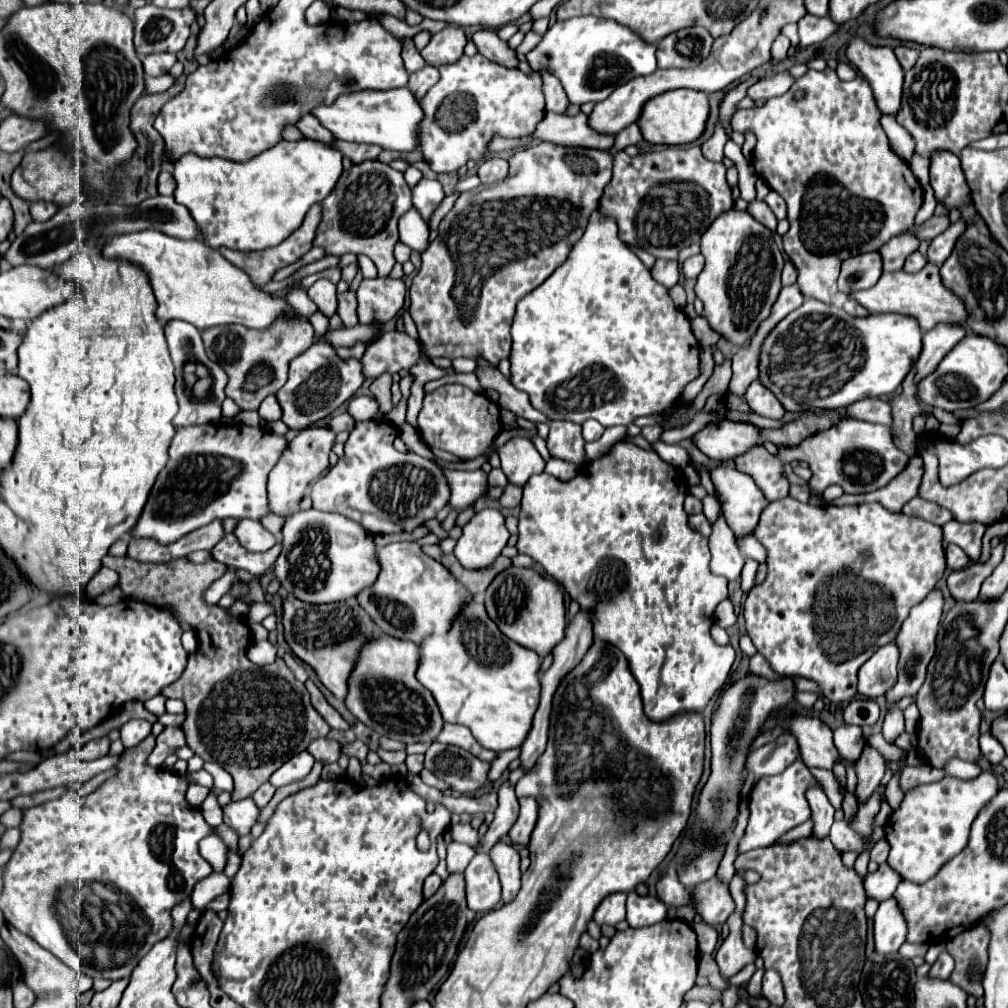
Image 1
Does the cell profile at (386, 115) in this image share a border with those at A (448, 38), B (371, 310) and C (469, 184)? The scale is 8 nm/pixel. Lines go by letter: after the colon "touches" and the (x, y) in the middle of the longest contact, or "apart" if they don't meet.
A: apart
B: apart
C: apart

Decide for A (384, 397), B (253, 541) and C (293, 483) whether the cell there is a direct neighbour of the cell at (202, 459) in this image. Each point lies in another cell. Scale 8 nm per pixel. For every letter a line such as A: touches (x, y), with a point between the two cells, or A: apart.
A: apart
B: touches (249, 518)
C: touches (269, 474)

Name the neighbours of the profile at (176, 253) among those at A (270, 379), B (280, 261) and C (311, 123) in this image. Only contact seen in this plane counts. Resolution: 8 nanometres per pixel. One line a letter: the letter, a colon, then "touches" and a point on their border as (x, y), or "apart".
A: touches (251, 329)
B: touches (238, 267)
C: apart

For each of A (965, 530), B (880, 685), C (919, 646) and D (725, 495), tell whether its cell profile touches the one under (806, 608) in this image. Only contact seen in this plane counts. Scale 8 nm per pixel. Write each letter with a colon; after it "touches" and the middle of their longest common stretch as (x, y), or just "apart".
A: touches (942, 535)
B: touches (866, 661)
C: touches (909, 612)
D: touches (759, 516)

